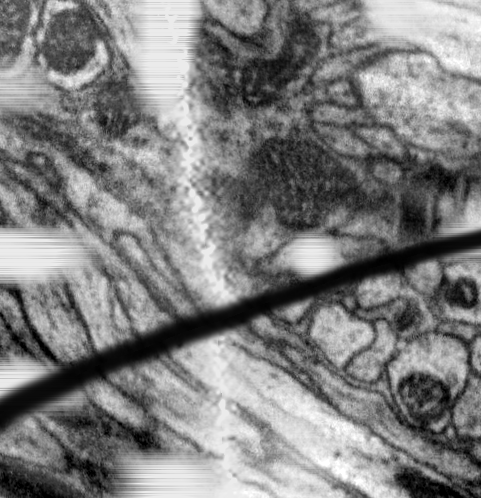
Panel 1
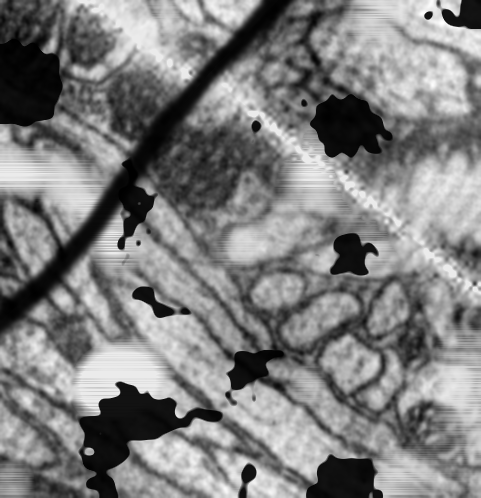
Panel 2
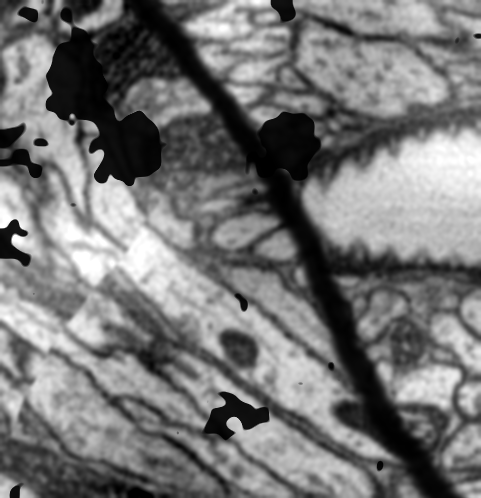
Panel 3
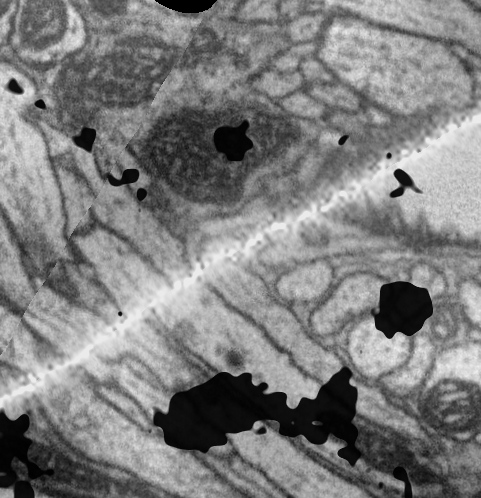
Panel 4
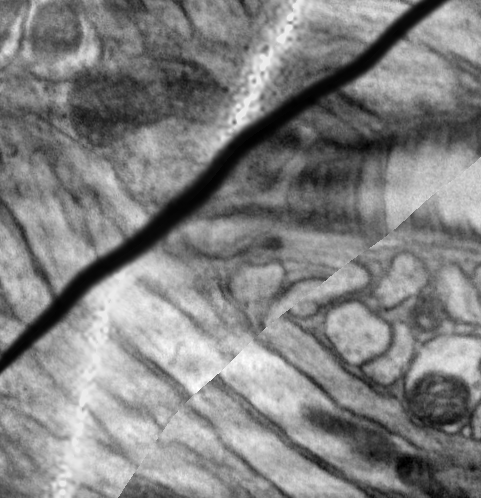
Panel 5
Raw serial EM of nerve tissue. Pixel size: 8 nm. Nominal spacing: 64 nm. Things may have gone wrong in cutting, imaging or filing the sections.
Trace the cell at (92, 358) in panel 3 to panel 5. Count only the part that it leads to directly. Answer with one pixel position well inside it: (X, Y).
(139, 437)

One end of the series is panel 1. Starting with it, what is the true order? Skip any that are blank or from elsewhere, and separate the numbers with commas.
1, 2, 5, 4, 3

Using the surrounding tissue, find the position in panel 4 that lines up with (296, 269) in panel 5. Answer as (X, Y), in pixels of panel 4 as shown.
(342, 265)

